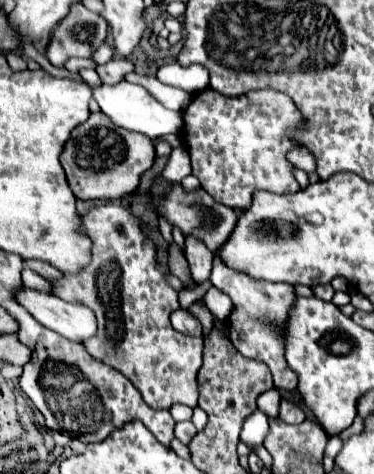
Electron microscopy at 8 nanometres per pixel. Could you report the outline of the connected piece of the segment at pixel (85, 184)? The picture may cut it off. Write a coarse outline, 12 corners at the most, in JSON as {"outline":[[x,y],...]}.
{"outline":[[106,114],[60,156],[80,200],[132,194],[154,164],[148,136]]}

